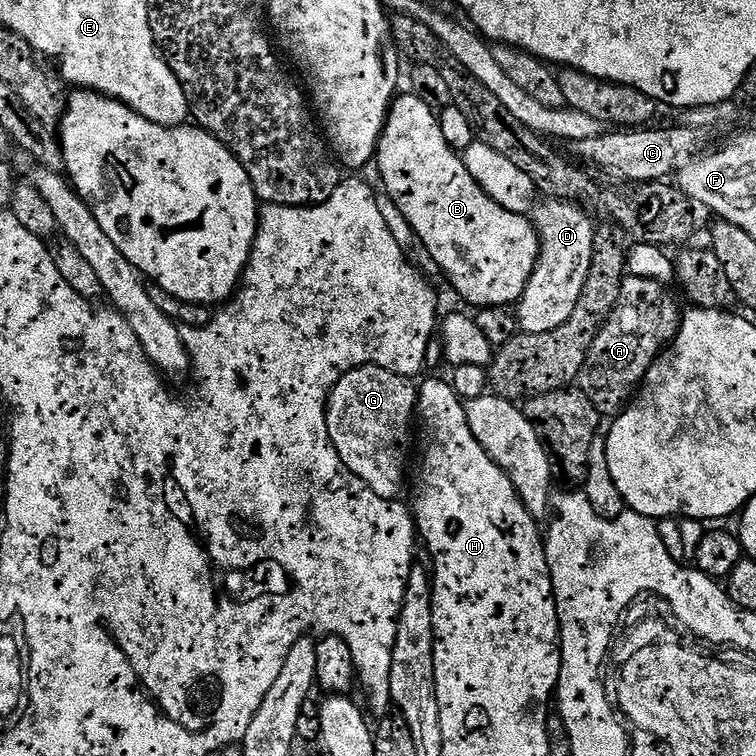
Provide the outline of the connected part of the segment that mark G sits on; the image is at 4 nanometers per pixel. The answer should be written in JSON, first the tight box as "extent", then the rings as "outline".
{"extent":[326,364,418,500],"outline":[[[376,364],[350,370],[334,386],[328,399],[326,422],[338,458],[378,498],[395,500],[404,488],[408,451],[412,448],[412,424],[414,428],[418,416],[417,399],[417,385],[409,377],[382,370]]]}

